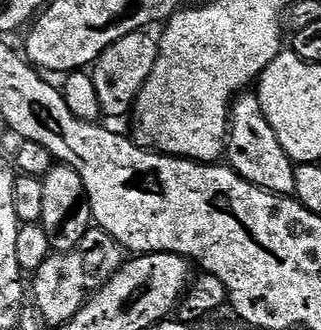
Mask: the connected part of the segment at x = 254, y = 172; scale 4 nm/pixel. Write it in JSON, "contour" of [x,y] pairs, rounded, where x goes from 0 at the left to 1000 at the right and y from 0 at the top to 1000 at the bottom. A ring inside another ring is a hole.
{"contour":[[[788,285],[735,294],[720,330],[720,385],[707,439],[707,497],[726,518],[794,564],[866,594],[913,594],[919,576],[919,500],[894,455],[869,442],[857,394],[832,370],[813,306]]]}

